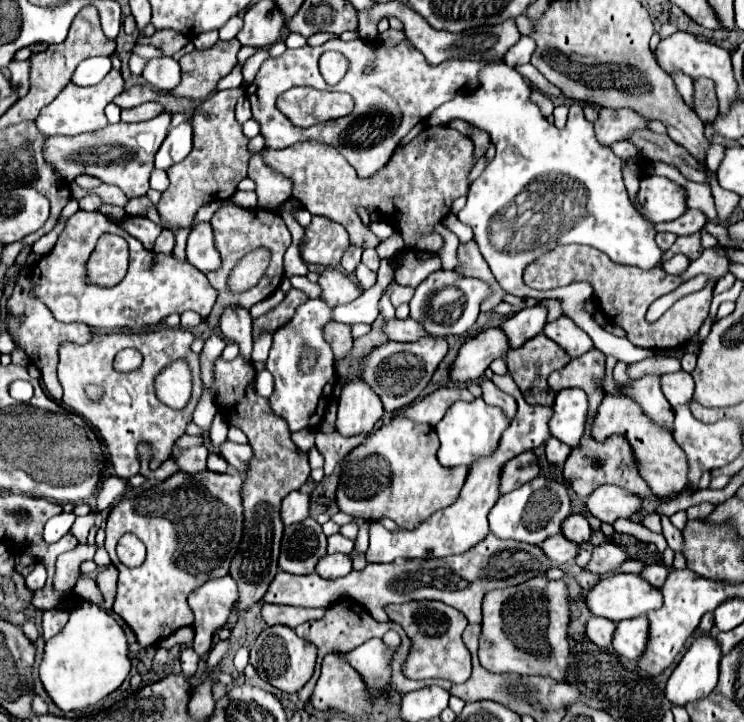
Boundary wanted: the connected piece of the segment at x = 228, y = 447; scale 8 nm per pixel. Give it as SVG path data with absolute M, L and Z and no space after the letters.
M225 442L221 448L221 456L241 474L247 476L247 468L249 462L253 458L253 450L249 444L233 444L233 442Z

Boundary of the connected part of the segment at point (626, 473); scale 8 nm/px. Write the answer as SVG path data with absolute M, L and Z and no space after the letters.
M587 424L583 440L579 442L577 448L571 450L569 458L565 460L563 466L563 476L569 482L569 486L577 492L577 496L581 500L585 500L587 496L591 496L591 492L595 492L595 488L603 486L603 484L615 484L621 488L627 488L631 492L635 492L639 498L655 498L651 488L647 486L647 482L641 478L639 468L637 468L637 460L633 456L633 448L627 442L625 436L609 436L605 442L597 442L591 436L591 426Z

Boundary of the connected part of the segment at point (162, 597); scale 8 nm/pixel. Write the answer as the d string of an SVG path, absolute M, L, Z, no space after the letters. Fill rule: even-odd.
M177 472L165 482L149 488L135 498L121 498L107 518L105 548L111 562L119 568L117 596L113 610L133 628L141 646L153 646L159 640L173 634L177 628L193 624L193 612L187 606L187 594L203 586L211 578L223 578L229 574L229 564L243 538L243 500L241 500L243 478L239 474L215 474L201 472L201 478ZM123 534L135 534L147 546L147 558L139 568L125 568L115 556L115 546Z

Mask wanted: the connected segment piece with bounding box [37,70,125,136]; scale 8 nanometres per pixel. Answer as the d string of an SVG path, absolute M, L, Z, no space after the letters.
M111 70L99 84L95 86L87 86L87 88L81 88L81 86L75 86L73 82L67 84L59 96L49 104L45 106L39 116L37 116L37 128L47 134L47 136L57 136L57 134L63 134L63 136L77 136L77 134L85 134L85 132L95 132L95 130L101 130L105 128L109 122L105 118L105 106L119 94L123 92L125 88L125 82L121 78L121 74L117 70Z

